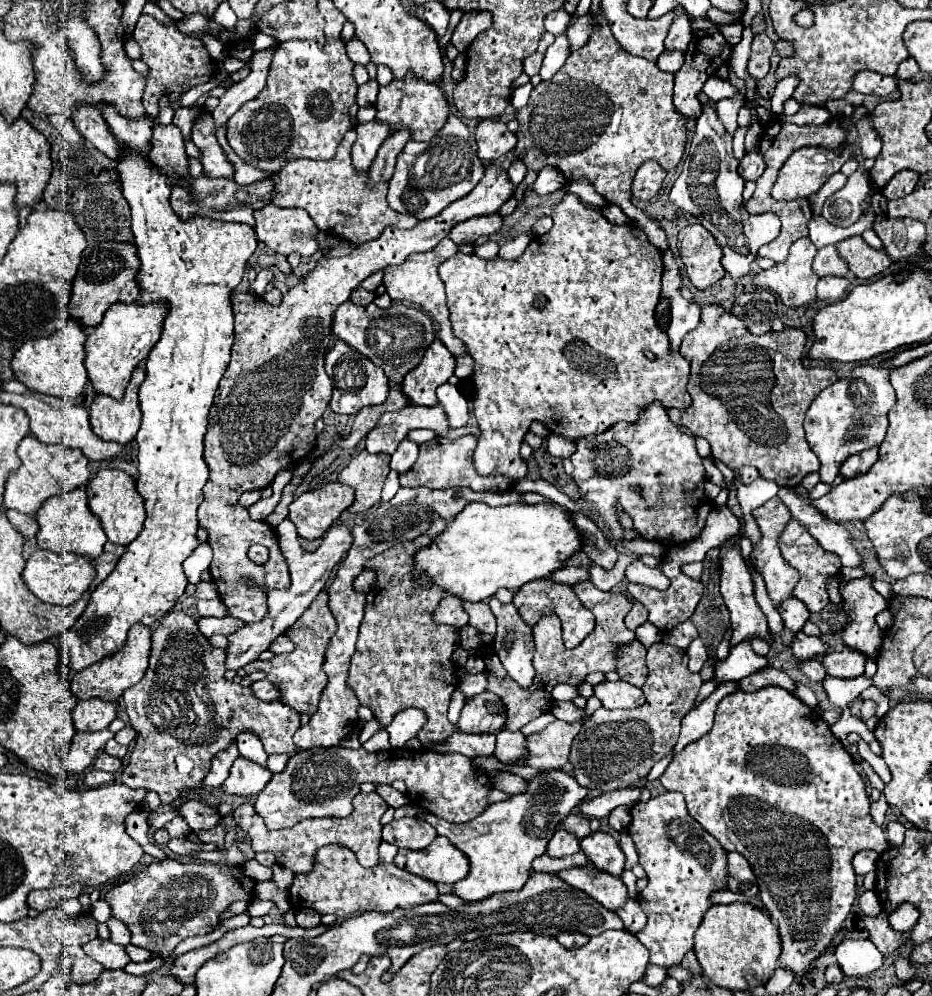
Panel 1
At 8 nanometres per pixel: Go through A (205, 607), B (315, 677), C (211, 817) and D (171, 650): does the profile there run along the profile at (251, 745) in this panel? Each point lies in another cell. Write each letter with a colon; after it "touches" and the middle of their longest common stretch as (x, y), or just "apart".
A: apart
B: apart
C: apart
D: touches (258, 739)

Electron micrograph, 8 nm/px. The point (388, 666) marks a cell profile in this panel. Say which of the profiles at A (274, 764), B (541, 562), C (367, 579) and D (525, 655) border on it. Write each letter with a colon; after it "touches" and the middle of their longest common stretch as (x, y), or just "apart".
A: apart
B: touches (424, 578)
C: touches (375, 578)
D: apart

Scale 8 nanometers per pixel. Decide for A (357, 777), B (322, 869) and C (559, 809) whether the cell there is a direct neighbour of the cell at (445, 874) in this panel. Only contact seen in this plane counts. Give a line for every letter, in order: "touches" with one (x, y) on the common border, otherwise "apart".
A: apart
B: touches (414, 873)
C: touches (460, 851)

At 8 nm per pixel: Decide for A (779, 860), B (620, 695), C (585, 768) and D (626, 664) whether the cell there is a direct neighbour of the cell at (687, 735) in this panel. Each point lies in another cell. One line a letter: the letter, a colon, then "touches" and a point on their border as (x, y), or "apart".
A: touches (712, 724)
B: apart
C: touches (680, 725)
D: apart

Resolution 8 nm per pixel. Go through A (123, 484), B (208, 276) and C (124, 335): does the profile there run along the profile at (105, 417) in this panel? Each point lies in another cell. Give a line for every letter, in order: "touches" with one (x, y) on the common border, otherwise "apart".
A: apart
B: touches (139, 404)
C: touches (124, 390)

